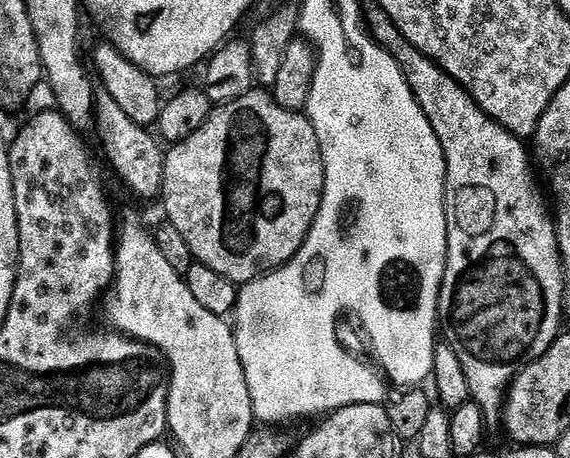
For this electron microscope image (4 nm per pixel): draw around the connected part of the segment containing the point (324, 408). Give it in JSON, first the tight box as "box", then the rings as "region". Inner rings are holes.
{"box":[234,62,450,423],"region":[[[388,62],[388,66],[380,66],[380,74],[372,74],[372,70],[368,70],[368,66],[364,66],[364,70],[348,70],[348,66],[344,66],[344,70],[339,70],[339,71],[338,71],[338,70],[336,70],[336,66],[326,66],[326,67],[325,67],[325,68],[323,68],[323,69],[322,69],[322,70],[320,70],[320,72],[321,72],[321,75],[322,75],[322,76],[323,76],[323,78],[317,78],[317,80],[316,80],[316,81],[315,81],[315,82],[314,82],[314,88],[313,88],[313,89],[312,89],[312,91],[311,91],[311,92],[310,92],[310,100],[309,100],[309,101],[308,101],[308,109],[307,109],[307,111],[306,111],[306,113],[307,113],[307,115],[308,115],[308,117],[309,117],[309,118],[311,118],[311,120],[312,120],[312,122],[313,122],[313,123],[315,123],[315,125],[316,125],[316,128],[317,128],[317,131],[318,131],[318,133],[319,133],[319,136],[320,136],[320,144],[321,144],[321,147],[322,147],[322,149],[323,149],[323,152],[324,152],[324,201],[323,201],[323,203],[322,203],[322,222],[323,222],[323,218],[324,218],[324,230],[325,230],[325,232],[326,232],[326,233],[328,233],[328,234],[332,234],[332,235],[330,235],[330,236],[329,236],[329,238],[328,238],[328,239],[326,239],[326,240],[325,240],[325,242],[315,242],[315,240],[309,240],[309,241],[307,241],[307,242],[305,242],[305,243],[304,243],[304,247],[303,247],[303,248],[301,248],[301,250],[299,250],[299,252],[298,252],[298,253],[296,253],[296,255],[295,255],[295,256],[293,256],[293,258],[291,258],[291,260],[290,260],[290,261],[289,261],[289,262],[288,262],[288,263],[286,263],[286,264],[285,264],[285,266],[281,266],[281,267],[280,267],[280,269],[278,269],[278,270],[274,270],[274,271],[272,271],[272,273],[271,273],[271,274],[266,274],[266,275],[264,275],[264,277],[262,277],[262,278],[255,278],[255,279],[254,279],[254,281],[253,281],[253,282],[245,282],[245,283],[243,283],[243,286],[242,286],[242,289],[241,289],[241,290],[240,290],[240,291],[239,291],[239,294],[238,294],[238,297],[237,297],[237,300],[236,300],[236,308],[235,308],[235,311],[234,311],[234,319],[235,319],[235,318],[236,318],[236,322],[235,322],[235,321],[234,321],[234,333],[235,333],[235,335],[236,335],[236,347],[237,347],[237,348],[238,348],[238,356],[239,356],[239,357],[240,357],[240,359],[241,359],[241,360],[242,360],[242,364],[243,364],[243,365],[244,365],[244,371],[245,371],[245,372],[246,372],[246,384],[247,384],[247,385],[248,385],[248,387],[249,387],[249,388],[250,388],[250,398],[251,398],[251,400],[252,400],[252,413],[253,413],[253,415],[254,415],[254,418],[255,418],[255,421],[256,421],[256,422],[257,422],[257,423],[260,423],[260,422],[288,422],[288,421],[290,421],[290,420],[298,420],[298,419],[300,419],[300,418],[312,418],[312,417],[314,417],[314,416],[315,416],[315,414],[324,414],[324,415],[320,415],[320,416],[328,416],[328,415],[331,415],[331,414],[332,414],[332,413],[333,413],[333,412],[335,412],[335,411],[337,411],[337,410],[341,410],[341,409],[342,409],[342,408],[346,408],[346,407],[347,407],[347,406],[357,406],[357,405],[358,405],[358,404],[370,404],[370,403],[371,403],[371,402],[374,402],[374,403],[377,403],[377,404],[380,404],[380,403],[383,403],[383,402],[384,402],[384,401],[385,401],[385,400],[384,400],[384,398],[385,398],[385,397],[386,397],[386,396],[387,396],[387,394],[388,394],[388,380],[390,380],[390,381],[392,381],[392,382],[393,382],[393,384],[394,384],[394,385],[396,385],[396,386],[404,386],[404,387],[400,387],[400,388],[416,388],[416,387],[419,387],[419,386],[416,386],[416,385],[418,385],[418,384],[419,384],[419,382],[424,382],[424,381],[426,381],[426,380],[427,380],[427,378],[428,378],[428,381],[429,381],[429,379],[431,379],[431,378],[432,378],[432,377],[433,377],[433,374],[434,374],[434,373],[433,373],[433,370],[434,370],[434,368],[435,368],[435,354],[436,354],[436,350],[437,350],[437,347],[438,347],[438,341],[436,341],[436,321],[438,321],[438,320],[439,320],[439,318],[440,318],[440,289],[442,289],[442,288],[443,288],[443,286],[444,286],[444,273],[446,273],[446,272],[447,272],[447,270],[448,270],[448,226],[449,226],[449,230],[450,230],[450,214],[449,214],[449,211],[448,211],[448,214],[447,214],[447,212],[446,212],[446,211],[444,211],[444,190],[445,190],[445,194],[446,194],[446,187],[447,187],[447,186],[448,186],[448,185],[449,185],[449,180],[448,180],[448,160],[447,160],[447,157],[446,157],[446,155],[445,155],[445,152],[444,152],[444,144],[443,144],[443,141],[442,141],[442,138],[441,138],[441,135],[440,135],[440,134],[439,134],[439,133],[438,133],[438,130],[437,130],[437,127],[435,127],[435,126],[433,126],[433,125],[432,125],[432,119],[431,119],[431,117],[430,117],[430,115],[429,115],[429,113],[428,113],[428,111],[427,111],[427,110],[425,110],[425,109],[424,109],[424,107],[423,107],[423,106],[421,106],[421,104],[420,104],[420,102],[419,102],[419,100],[417,100],[417,99],[416,99],[416,93],[415,93],[415,92],[414,92],[414,91],[412,91],[412,86],[411,86],[411,84],[410,84],[410,83],[408,83],[408,76],[407,76],[407,74],[405,74],[405,72],[404,72],[404,68],[403,68],[403,67],[402,67],[402,66],[392,66],[392,62]],[[339,79],[340,79],[340,80],[342,80],[342,79],[344,79],[344,81],[346,81],[346,82],[344,82],[344,83],[342,83],[342,84],[341,84],[341,86],[340,86],[340,88],[341,88],[341,90],[342,90],[342,92],[340,92],[340,93],[338,93],[338,94],[336,94],[336,95],[334,95],[334,94],[330,94],[330,93],[328,93],[328,92],[327,92],[327,90],[328,90],[328,89],[330,89],[330,88],[331,88],[331,86],[332,86],[332,83],[334,83],[334,82],[335,82],[335,81],[336,81],[336,82],[338,82],[338,81],[339,81]],[[348,221],[349,221],[349,222],[350,222],[350,226],[348,226],[348,227],[346,227],[346,228],[345,228],[345,230],[344,230],[344,234],[336,234],[336,233],[338,233],[338,232],[339,232],[339,230],[340,230],[340,229],[342,229],[342,228],[343,228],[343,226],[344,226],[344,225],[346,225],[346,224],[347,224],[347,222],[348,222]]]}

